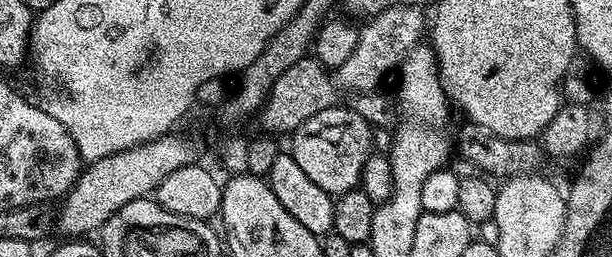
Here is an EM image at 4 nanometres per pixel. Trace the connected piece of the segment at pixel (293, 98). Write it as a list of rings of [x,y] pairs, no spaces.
[[[305,56],[298,60],[298,64],[290,64],[290,68],[278,76],[258,111],[260,126],[264,129],[261,131],[268,136],[291,135],[302,124],[306,124],[310,116],[318,116],[318,112],[337,105],[336,90],[338,91],[337,79],[315,56]]]

